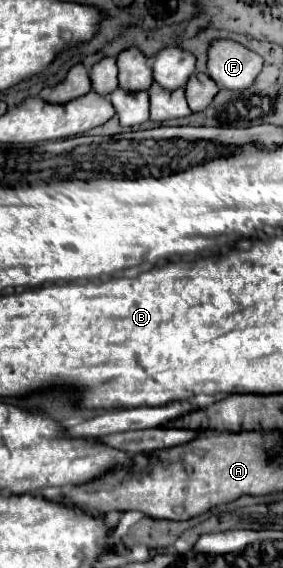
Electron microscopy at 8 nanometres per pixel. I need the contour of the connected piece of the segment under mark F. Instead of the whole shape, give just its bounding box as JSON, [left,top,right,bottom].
[207,39,263,91]

